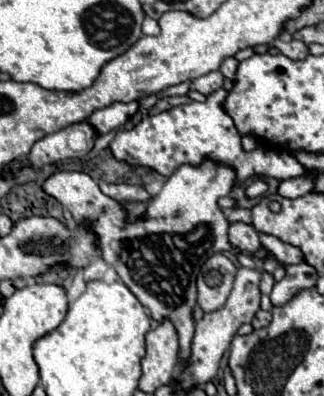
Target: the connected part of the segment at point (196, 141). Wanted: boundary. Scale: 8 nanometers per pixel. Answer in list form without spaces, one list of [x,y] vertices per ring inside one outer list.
[[[226,90],[210,94],[206,102],[188,102],[176,106],[172,110],[160,114],[146,114],[138,126],[132,130],[118,130],[114,140],[110,142],[110,150],[116,160],[126,162],[130,166],[146,166],[156,170],[162,176],[170,176],[182,164],[200,166],[206,160],[216,164],[224,164],[236,172],[236,184],[244,184],[250,176],[270,176],[276,180],[288,180],[308,174],[308,170],[286,150],[256,148],[252,152],[244,152],[240,146],[240,134],[234,128],[232,118],[222,110],[222,102],[226,98]]]

